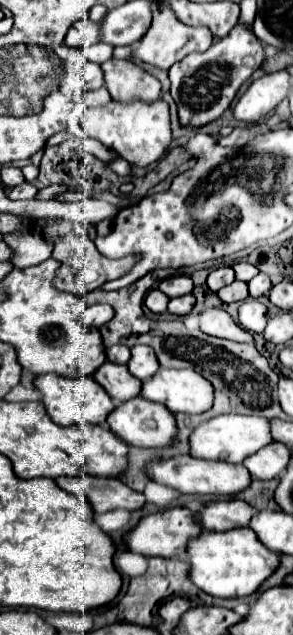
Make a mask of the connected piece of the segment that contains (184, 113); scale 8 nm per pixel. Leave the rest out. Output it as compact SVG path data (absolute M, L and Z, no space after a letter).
M237 23L231 33L217 43L213 43L203 53L191 53L183 61L175 63L169 69L171 79L171 97L177 103L179 123L183 127L203 127L213 123L217 117L225 113L225 109L235 99L239 87L251 77L253 71L261 67L265 61L265 51L261 41L253 35L253 31Z

